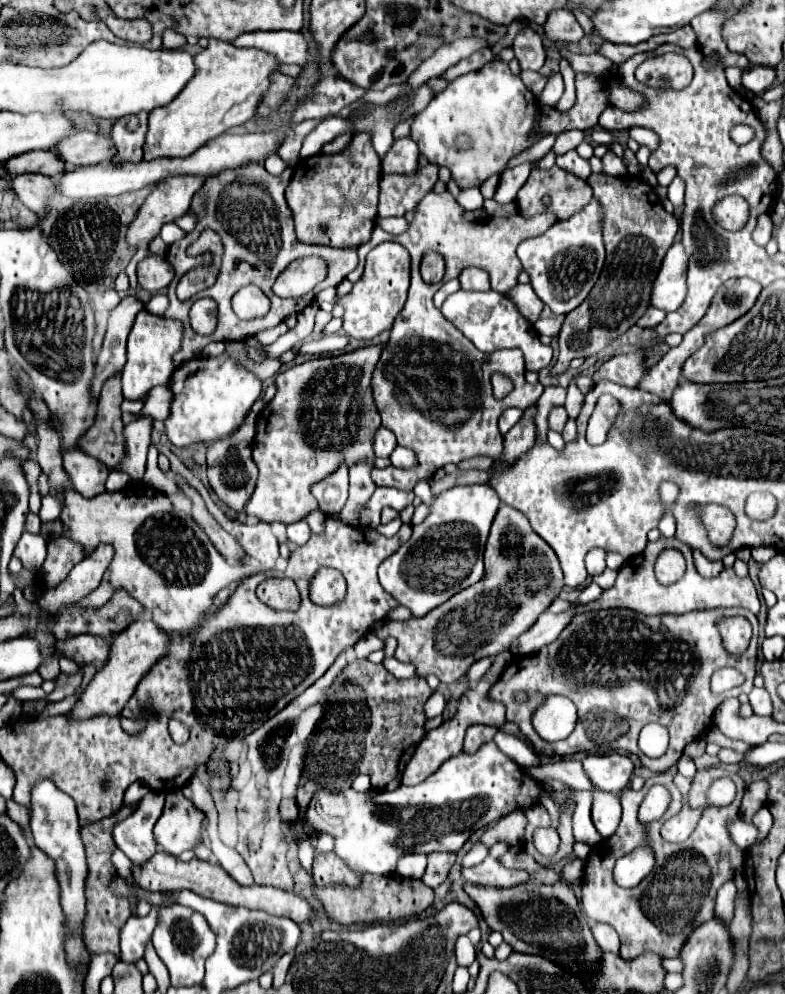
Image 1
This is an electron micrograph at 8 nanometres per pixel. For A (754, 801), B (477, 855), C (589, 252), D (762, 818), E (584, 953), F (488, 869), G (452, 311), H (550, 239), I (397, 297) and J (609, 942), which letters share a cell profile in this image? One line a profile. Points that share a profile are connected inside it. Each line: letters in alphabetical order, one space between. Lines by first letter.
A
B
C H
D
E
F
G
I
J

